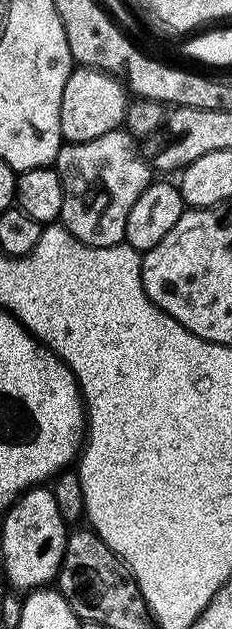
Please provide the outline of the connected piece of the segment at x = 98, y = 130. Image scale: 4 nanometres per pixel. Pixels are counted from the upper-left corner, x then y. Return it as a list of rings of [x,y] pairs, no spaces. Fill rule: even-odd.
[[[74,68],[67,83],[63,83],[63,99],[59,99],[59,127],[62,138],[70,141],[90,141],[107,135],[112,129],[122,128],[125,109],[130,98],[127,90],[116,77],[100,73],[98,69]]]

